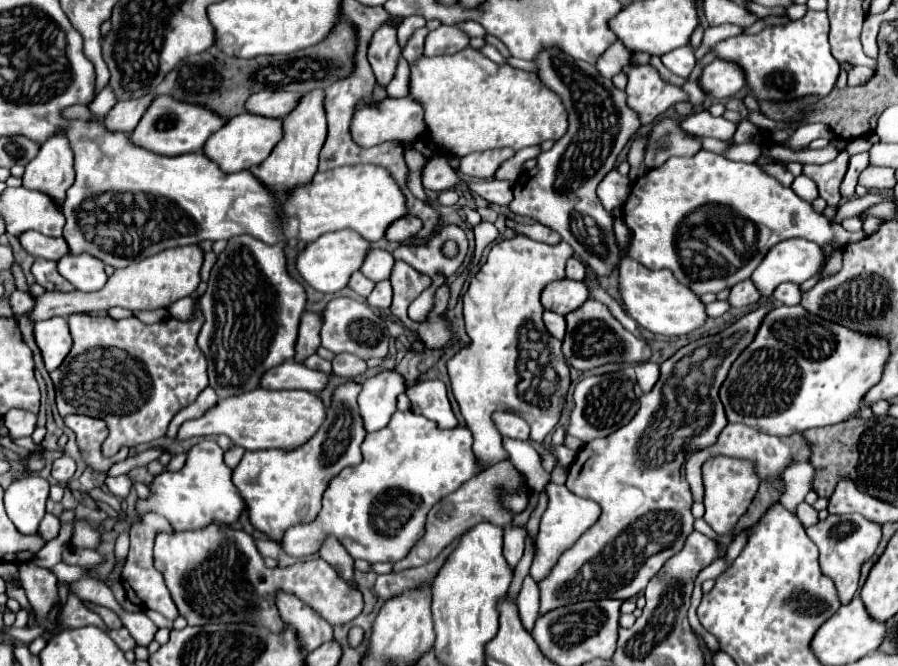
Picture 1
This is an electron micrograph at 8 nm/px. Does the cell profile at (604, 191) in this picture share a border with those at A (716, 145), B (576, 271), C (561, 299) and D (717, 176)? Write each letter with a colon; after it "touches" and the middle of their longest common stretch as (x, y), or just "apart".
A: apart
B: apart
C: apart
D: touches (628, 196)

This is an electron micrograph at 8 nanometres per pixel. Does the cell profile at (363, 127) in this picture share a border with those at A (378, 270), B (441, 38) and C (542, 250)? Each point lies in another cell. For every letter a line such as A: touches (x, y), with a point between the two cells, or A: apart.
A: apart
B: apart
C: apart

